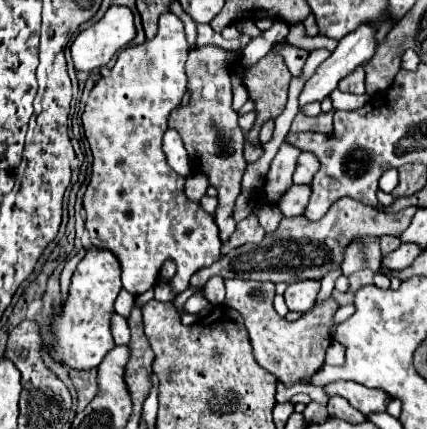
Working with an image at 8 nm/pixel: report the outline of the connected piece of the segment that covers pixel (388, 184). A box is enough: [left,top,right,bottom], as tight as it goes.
[379,169,399,193]

